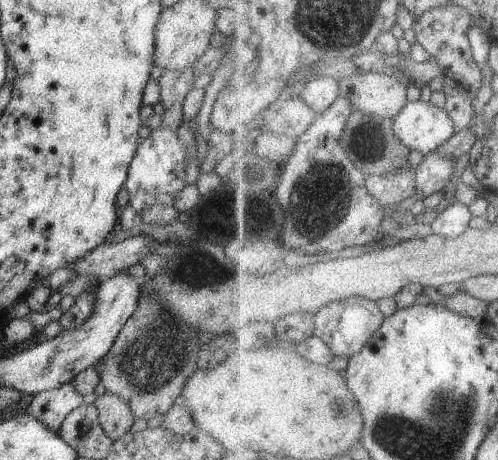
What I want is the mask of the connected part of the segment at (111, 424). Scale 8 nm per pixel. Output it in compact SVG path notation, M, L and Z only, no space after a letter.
M108 392L98 397L93 405L97 408L104 434L113 441L124 436L136 420L129 404L123 398Z

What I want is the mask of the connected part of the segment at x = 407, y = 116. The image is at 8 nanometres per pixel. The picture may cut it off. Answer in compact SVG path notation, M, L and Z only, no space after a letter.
M412 101L397 116L395 131L412 150L425 155L437 151L455 137L455 119L445 108L432 103Z

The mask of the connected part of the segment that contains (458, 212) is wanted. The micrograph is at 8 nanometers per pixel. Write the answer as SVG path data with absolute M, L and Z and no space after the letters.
M458 202L450 204L446 209L436 216L432 222L433 232L445 237L462 236L472 222L472 212L468 205Z

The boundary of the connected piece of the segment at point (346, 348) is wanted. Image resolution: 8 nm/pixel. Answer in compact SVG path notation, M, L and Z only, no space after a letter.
M361 296L333 302L325 306L316 316L316 336L326 340L336 355L348 358L348 360L364 350L387 319L375 300Z

